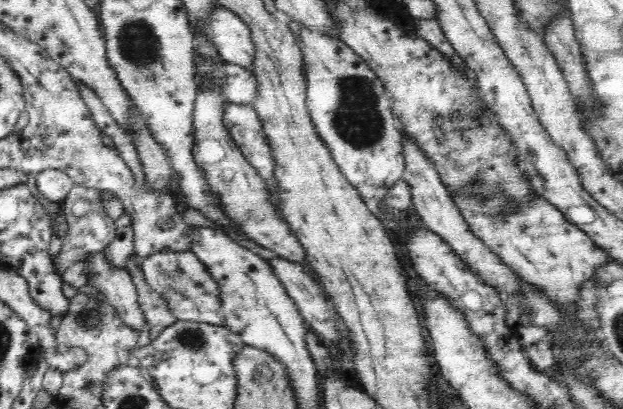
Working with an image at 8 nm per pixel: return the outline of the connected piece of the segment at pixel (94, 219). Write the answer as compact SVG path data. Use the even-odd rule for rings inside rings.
M75 184L67 194L61 204L63 213L65 213L65 220L69 224L69 231L65 235L65 239L62 240L62 248L58 256L53 260L53 266L55 266L55 272L63 273L71 264L82 261L82 257L88 253L97 253L98 251L104 252L109 243L115 239L116 225L115 220L105 212L103 209L103 198L101 198L101 190L93 187L85 187L83 185ZM77 201L88 201L90 210L88 213L81 217L77 217L73 212L73 204Z

